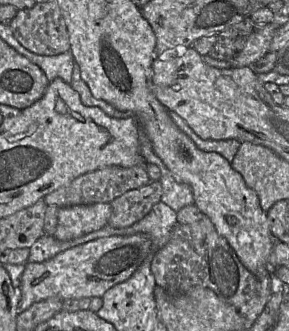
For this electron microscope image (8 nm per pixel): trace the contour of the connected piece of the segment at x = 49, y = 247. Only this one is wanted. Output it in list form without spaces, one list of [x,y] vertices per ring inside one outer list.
[[[106,225],[100,230],[91,232],[84,236],[67,240],[59,241],[53,236],[43,234],[37,241],[29,248],[28,262],[44,262],[55,255],[75,246],[79,246],[88,240],[97,237],[107,237],[115,235],[115,228]]]

